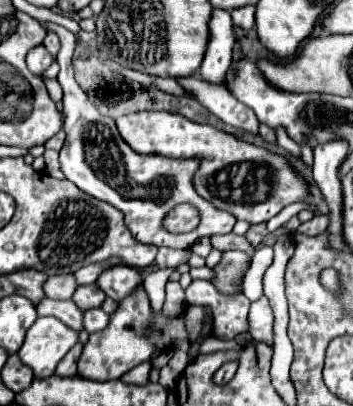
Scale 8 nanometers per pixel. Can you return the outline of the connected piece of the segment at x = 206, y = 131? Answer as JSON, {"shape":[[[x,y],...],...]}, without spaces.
{"shape":[[[136,112],[128,114],[116,120],[118,132],[122,134],[122,140],[140,154],[160,154],[166,158],[196,158],[200,160],[198,172],[194,174],[194,188],[196,192],[212,202],[218,210],[230,212],[236,220],[246,220],[250,224],[260,224],[268,222],[272,216],[276,216],[284,206],[302,200],[308,194],[308,188],[304,180],[288,166],[288,162],[282,156],[276,156],[264,148],[258,148],[254,144],[242,142],[234,138],[232,134],[226,134],[222,130],[216,130],[208,124],[198,124],[192,122],[180,114],[170,114],[170,112]]]}

